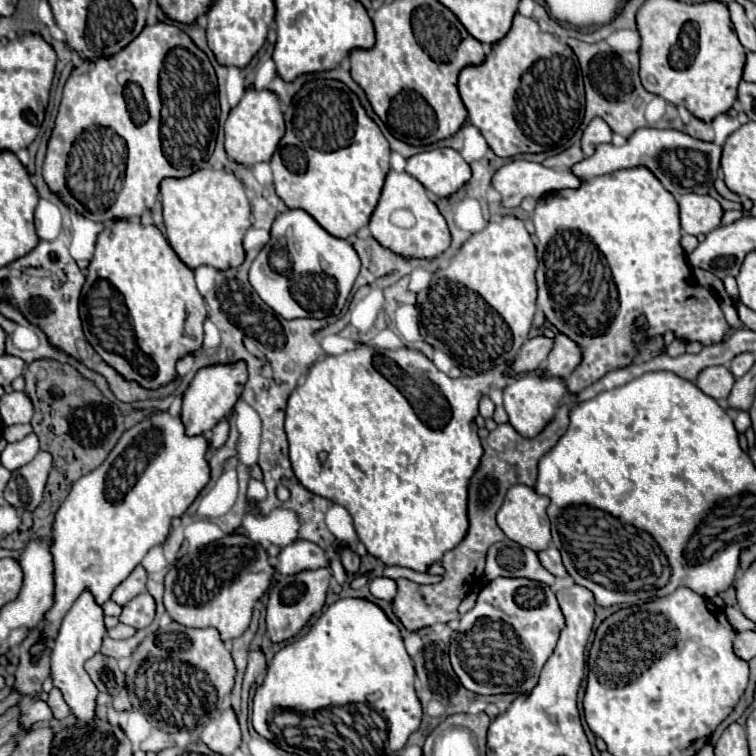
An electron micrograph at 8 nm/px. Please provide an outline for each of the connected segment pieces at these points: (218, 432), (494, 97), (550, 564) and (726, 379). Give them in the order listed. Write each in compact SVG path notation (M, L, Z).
M227 421L219 423L219 425L217 425L213 431L209 431L209 433L207 433L209 451L213 451L213 449L219 449L219 447L225 443L225 439L227 439L227 433L229 433L229 425L227 425Z
M515 15L511 31L491 47L485 61L475 67L465 67L459 75L459 95L469 111L469 121L481 131L487 145L497 157L509 159L523 153L557 151L565 139L573 137L585 115L583 77L575 53L559 43L557 37L541 33L535 19Z
M549 545L545 551L539 553L539 559L543 563L543 567L553 573L555 577L569 577L567 569L563 567L563 561L559 557L559 549L555 549L555 545Z
M707 367L697 377L697 387L719 403L727 401L733 389L733 383L735 383L735 377L727 367Z

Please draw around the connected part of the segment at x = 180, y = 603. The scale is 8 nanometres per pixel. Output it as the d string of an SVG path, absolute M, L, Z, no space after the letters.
M233 533L219 543L185 553L179 559L179 563L173 569L169 569L169 573L165 577L163 603L165 603L167 613L177 623L181 623L185 627L215 627L221 633L221 639L229 641L229 639L243 635L243 631L249 627L253 607L269 589L273 573L275 573L275 569L269 565L267 551L259 543L253 543L249 537L245 537L241 533Z

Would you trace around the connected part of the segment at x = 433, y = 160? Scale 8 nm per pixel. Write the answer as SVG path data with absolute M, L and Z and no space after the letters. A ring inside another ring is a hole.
M435 149L407 159L407 173L437 197L451 197L469 179L471 167L453 149Z

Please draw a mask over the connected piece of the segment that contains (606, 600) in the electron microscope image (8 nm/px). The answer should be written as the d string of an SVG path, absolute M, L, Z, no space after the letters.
M591 585L591 593L601 607L611 607L615 601L627 601L627 593L611 593L611 589L603 589L603 585Z

